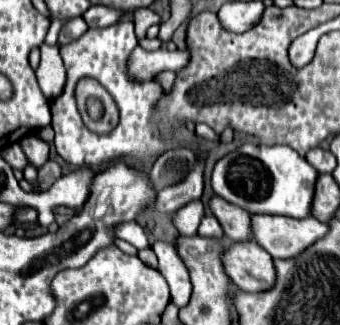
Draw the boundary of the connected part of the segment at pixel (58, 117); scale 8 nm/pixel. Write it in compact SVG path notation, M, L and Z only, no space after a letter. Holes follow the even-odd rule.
M117 22L107 28L89 28L81 40L75 40L67 46L61 46L61 56L67 68L67 84L61 96L51 100L51 116L53 116L53 130L55 130L55 148L57 154L79 168L95 168L103 166L105 162L113 160L127 160L135 158L141 162L155 162L163 152L181 148L181 146L199 146L199 136L189 130L181 122L171 122L169 128L165 128L161 122L155 122L155 112L159 110L161 96L165 96L161 84L151 80L133 80L129 76L129 56L133 48L137 46L137 38L133 32L133 22ZM81 78L93 78L97 80L115 100L119 108L119 124L109 134L95 134L91 132L77 110L75 100L75 86Z

